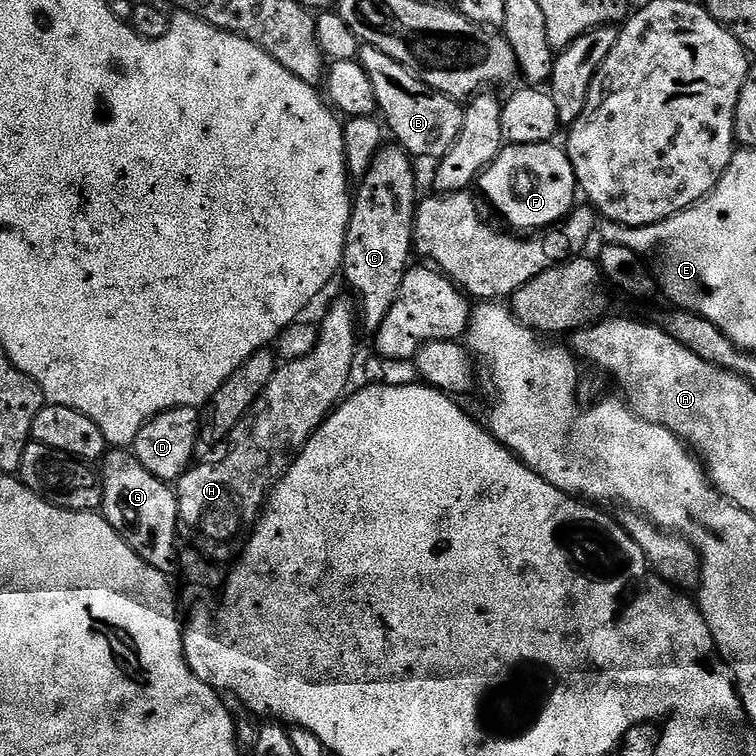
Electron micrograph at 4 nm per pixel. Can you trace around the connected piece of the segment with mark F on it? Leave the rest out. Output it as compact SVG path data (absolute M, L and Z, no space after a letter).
M552 142L531 144L530 146L508 144L501 148L498 158L494 158L492 165L481 174L478 188L484 191L485 198L516 227L513 229L547 230L559 225L577 203L578 185L574 174L574 166L570 162L567 151L563 147L555 148L556 146Z

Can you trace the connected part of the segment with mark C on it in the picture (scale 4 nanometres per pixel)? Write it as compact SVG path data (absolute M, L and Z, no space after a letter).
M399 145L381 147L367 174L361 177L353 197L342 276L352 287L351 295L358 301L359 323L368 334L375 334L386 314L390 314L390 306L394 306L402 278L410 267L408 259L414 256L416 206L420 193L412 164L413 159Z

